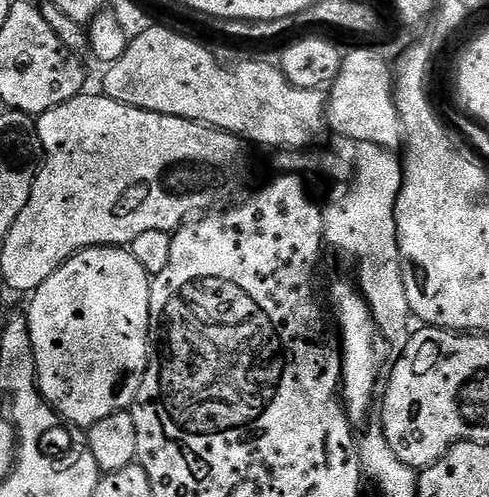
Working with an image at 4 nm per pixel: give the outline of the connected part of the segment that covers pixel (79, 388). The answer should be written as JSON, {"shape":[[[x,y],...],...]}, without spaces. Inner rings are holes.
{"shape":[[[92,246],[90,250],[83,250],[79,254],[74,254],[63,263],[45,284],[38,286],[30,295],[31,307],[25,310],[27,327],[31,343],[35,349],[35,373],[37,375],[37,385],[39,393],[47,401],[47,405],[59,415],[64,423],[72,422],[75,426],[86,428],[97,424],[99,420],[105,420],[107,416],[113,416],[118,410],[130,411],[135,405],[135,397],[139,395],[140,388],[143,387],[143,377],[147,374],[149,359],[153,354],[151,344],[151,317],[149,316],[149,296],[151,295],[152,275],[137,264],[130,249],[116,248],[113,246]]]}

